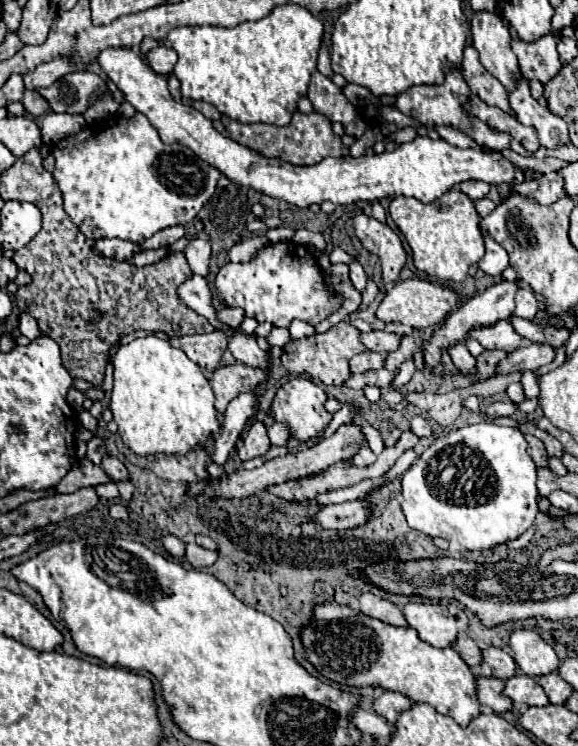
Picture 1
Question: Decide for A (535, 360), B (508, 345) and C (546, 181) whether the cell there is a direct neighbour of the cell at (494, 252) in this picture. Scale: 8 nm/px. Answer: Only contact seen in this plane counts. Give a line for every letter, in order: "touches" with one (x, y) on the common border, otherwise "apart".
A: apart
B: apart
C: apart

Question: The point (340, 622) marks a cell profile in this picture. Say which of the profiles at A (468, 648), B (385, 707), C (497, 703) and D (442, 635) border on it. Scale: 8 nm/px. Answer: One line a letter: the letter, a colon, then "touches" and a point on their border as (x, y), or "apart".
A: touches (460, 656)
B: touches (401, 693)
C: touches (476, 694)
D: touches (426, 641)

